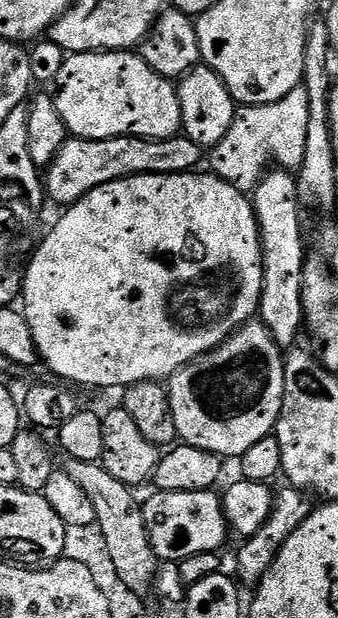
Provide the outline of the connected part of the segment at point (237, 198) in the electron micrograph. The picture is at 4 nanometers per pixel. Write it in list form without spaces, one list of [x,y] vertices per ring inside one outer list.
[[[191,171],[189,173],[177,173],[176,175],[140,175],[139,177],[125,177],[112,183],[104,183],[96,187],[88,195],[84,195],[77,203],[69,206],[66,213],[54,225],[54,230],[42,241],[42,246],[34,253],[34,258],[30,261],[30,266],[24,269],[24,280],[22,283],[22,292],[20,294],[20,305],[28,319],[28,327],[32,327],[32,339],[38,348],[38,356],[55,373],[55,378],[63,382],[71,383],[75,381],[78,385],[99,385],[102,389],[114,389],[135,385],[141,381],[160,381],[165,382],[184,368],[189,361],[194,361],[198,357],[203,357],[205,353],[211,353],[218,345],[224,344],[236,330],[241,329],[247,321],[251,320],[258,312],[260,295],[262,294],[262,284],[264,283],[264,271],[262,270],[262,244],[260,243],[260,231],[256,223],[256,215],[251,198],[245,193],[241,193],[236,187],[232,187],[224,179],[215,177],[209,171]]]

